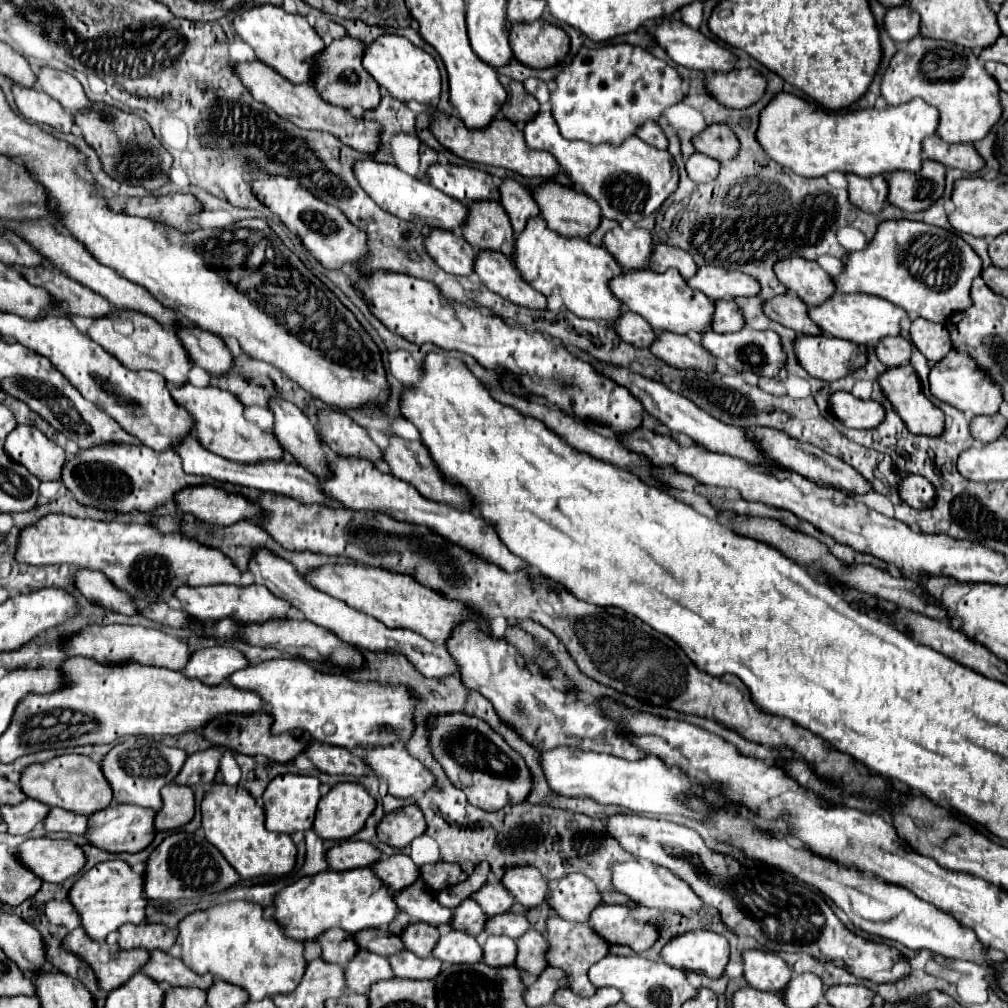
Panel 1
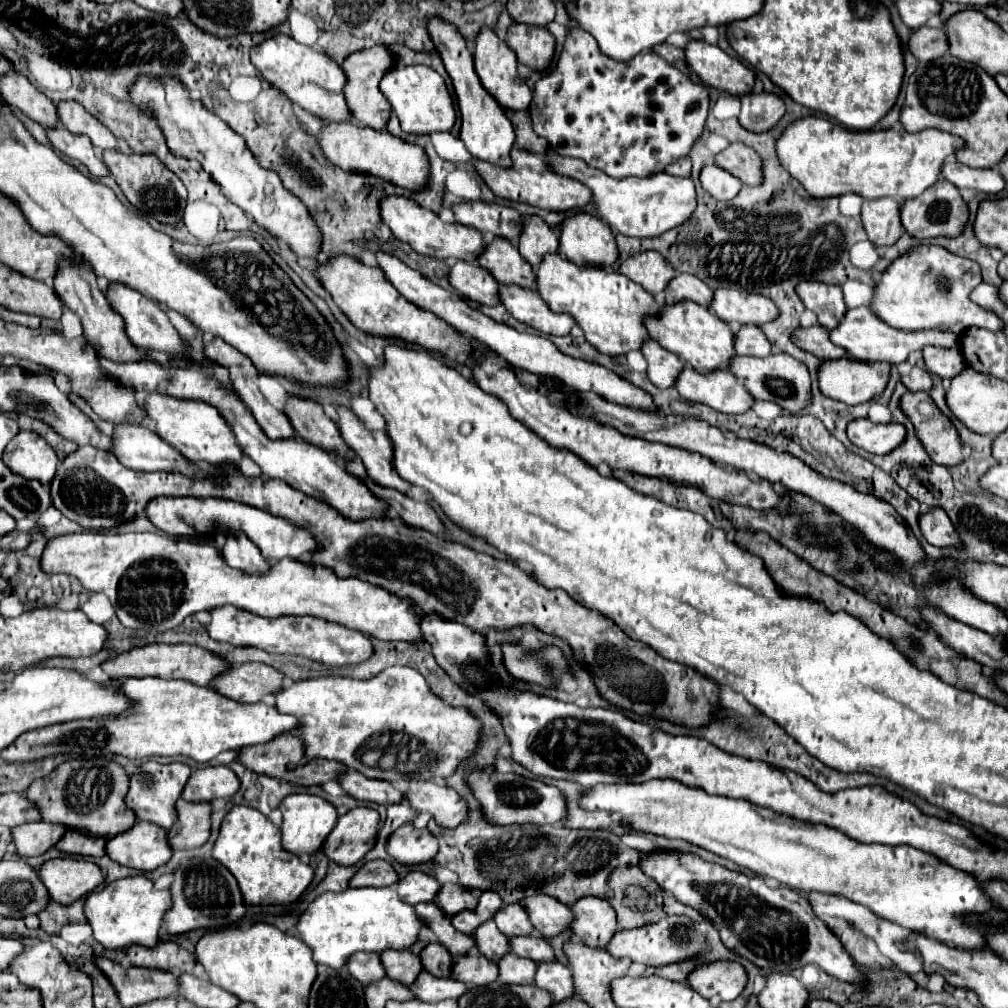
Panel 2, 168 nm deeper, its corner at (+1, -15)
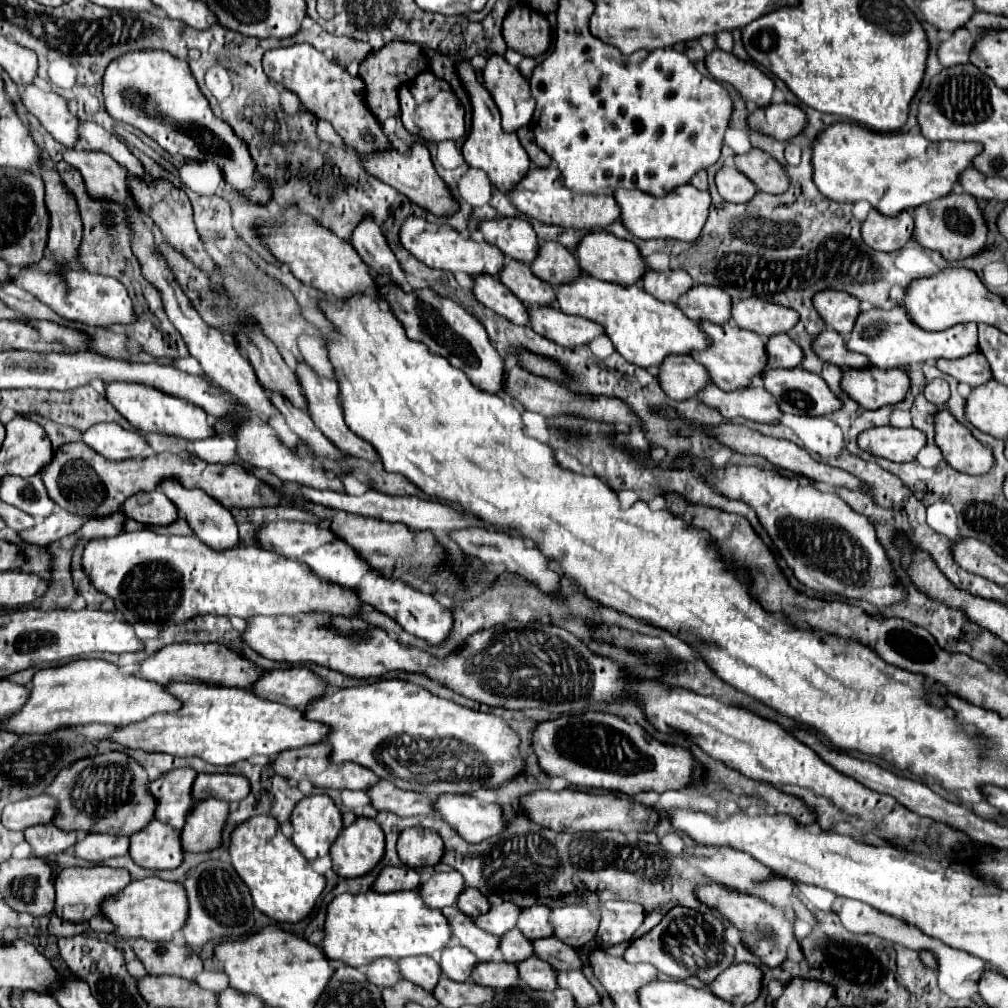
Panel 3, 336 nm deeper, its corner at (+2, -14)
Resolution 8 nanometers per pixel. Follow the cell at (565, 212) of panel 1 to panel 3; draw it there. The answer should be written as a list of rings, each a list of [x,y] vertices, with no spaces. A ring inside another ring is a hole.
[[[589,232],[577,246],[575,254],[579,258],[581,270],[585,270],[593,278],[607,280],[607,282],[629,286],[629,284],[639,282],[643,278],[643,274],[647,272],[647,266],[645,266],[645,260],[643,260],[639,248],[631,240],[619,240],[609,232]]]

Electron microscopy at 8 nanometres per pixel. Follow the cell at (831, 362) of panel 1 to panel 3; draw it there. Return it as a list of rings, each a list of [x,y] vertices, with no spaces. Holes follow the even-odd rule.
[[[871,366],[869,370],[847,370],[841,386],[863,408],[879,410],[905,400],[911,380],[905,370],[881,370]]]

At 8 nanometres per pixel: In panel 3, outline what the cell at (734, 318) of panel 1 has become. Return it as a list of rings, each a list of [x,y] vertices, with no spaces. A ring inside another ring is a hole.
[[[777,334],[767,342],[769,368],[797,368],[803,362],[801,348],[787,336]]]

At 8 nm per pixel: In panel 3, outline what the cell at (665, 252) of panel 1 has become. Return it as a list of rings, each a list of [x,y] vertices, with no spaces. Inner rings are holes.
[[[695,286],[683,294],[677,306],[695,322],[725,324],[731,320],[731,296],[715,286]]]

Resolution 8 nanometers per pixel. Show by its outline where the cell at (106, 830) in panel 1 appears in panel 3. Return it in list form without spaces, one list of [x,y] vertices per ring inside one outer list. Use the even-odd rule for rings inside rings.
[[[155,820],[131,836],[129,854],[143,868],[175,870],[183,862],[181,832]]]

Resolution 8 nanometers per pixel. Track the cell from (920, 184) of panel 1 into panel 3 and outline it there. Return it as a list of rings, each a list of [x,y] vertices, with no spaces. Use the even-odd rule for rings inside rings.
[[[951,192],[945,198],[939,198],[935,202],[923,204],[915,208],[915,232],[913,238],[929,250],[939,252],[945,260],[955,262],[963,258],[977,256],[979,252],[987,250],[987,222],[983,212],[979,210],[977,198],[965,192]]]

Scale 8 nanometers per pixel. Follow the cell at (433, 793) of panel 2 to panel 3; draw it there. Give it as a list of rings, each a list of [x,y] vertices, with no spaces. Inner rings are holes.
[[[471,794],[439,796],[435,810],[471,844],[497,836],[507,826],[507,818],[499,804],[487,804]]]

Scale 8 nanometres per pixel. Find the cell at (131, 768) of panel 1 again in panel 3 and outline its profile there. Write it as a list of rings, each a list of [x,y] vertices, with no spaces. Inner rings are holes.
[[[177,768],[149,784],[157,800],[157,812],[155,812],[157,820],[173,826],[175,830],[183,830],[185,818],[195,804],[191,796],[195,778],[197,772],[193,768]]]

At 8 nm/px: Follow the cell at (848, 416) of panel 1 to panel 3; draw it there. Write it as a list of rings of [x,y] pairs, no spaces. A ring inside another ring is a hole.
[[[879,426],[865,430],[859,436],[859,448],[873,456],[887,458],[891,462],[911,462],[919,450],[927,444],[927,436],[915,428]]]

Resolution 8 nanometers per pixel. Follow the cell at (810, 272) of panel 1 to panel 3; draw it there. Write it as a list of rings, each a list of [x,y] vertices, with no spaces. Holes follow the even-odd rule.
[[[825,290],[813,298],[817,312],[823,316],[825,324],[837,330],[839,334],[849,334],[859,316],[859,300],[847,292]]]

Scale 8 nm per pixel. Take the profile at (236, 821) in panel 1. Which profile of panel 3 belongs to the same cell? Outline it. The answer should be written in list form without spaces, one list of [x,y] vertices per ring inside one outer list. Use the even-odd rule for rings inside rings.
[[[253,816],[231,834],[229,854],[233,868],[249,886],[255,908],[277,922],[301,922],[305,920],[321,892],[325,890],[325,876],[317,874],[307,858],[295,850],[295,844],[283,836],[279,822],[273,816]]]

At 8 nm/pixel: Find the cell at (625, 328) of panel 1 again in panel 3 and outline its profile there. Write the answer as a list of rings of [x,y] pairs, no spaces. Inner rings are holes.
[[[671,356],[659,368],[659,380],[665,394],[677,402],[697,398],[699,390],[711,384],[705,366],[691,356]]]

